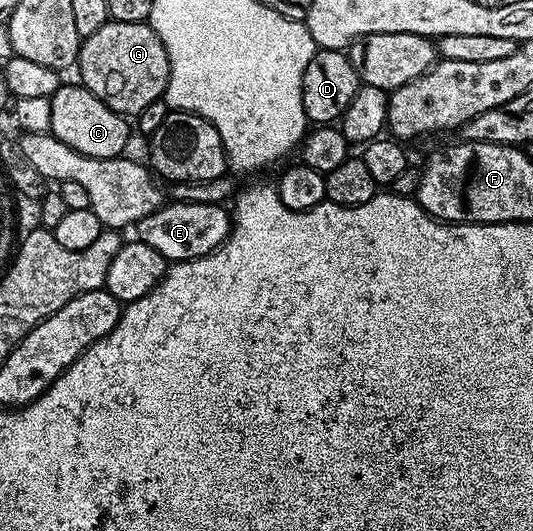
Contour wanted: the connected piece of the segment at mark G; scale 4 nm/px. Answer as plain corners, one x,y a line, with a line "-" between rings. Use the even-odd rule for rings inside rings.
148,21
144,22
105,22
99,32
91,32
81,44
81,51
77,57
76,73
81,73
80,85
86,86
107,108
117,114
136,116
143,112
153,101
165,97
165,89
169,83
169,57
163,40
153,30

